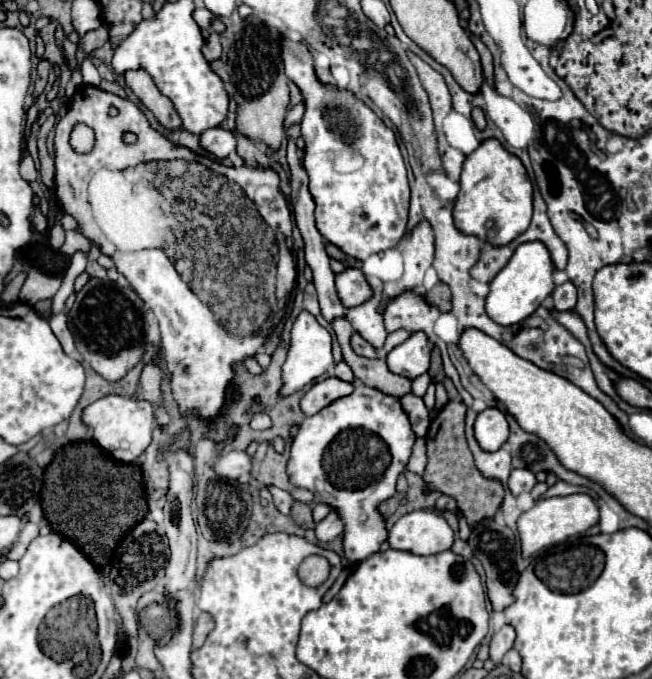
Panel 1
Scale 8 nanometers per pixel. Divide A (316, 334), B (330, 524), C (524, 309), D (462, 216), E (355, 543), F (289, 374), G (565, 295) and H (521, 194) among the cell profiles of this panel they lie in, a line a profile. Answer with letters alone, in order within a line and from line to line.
A F
B
C
D H
E
G

